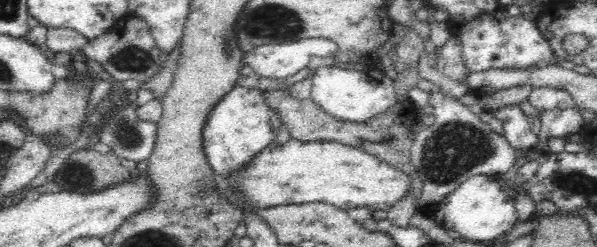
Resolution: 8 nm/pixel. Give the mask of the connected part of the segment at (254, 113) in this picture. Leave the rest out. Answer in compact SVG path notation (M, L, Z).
M236 86L212 109L203 131L203 150L217 176L233 177L245 168L263 148L274 144L277 133L270 126L273 114L264 92L255 88Z

